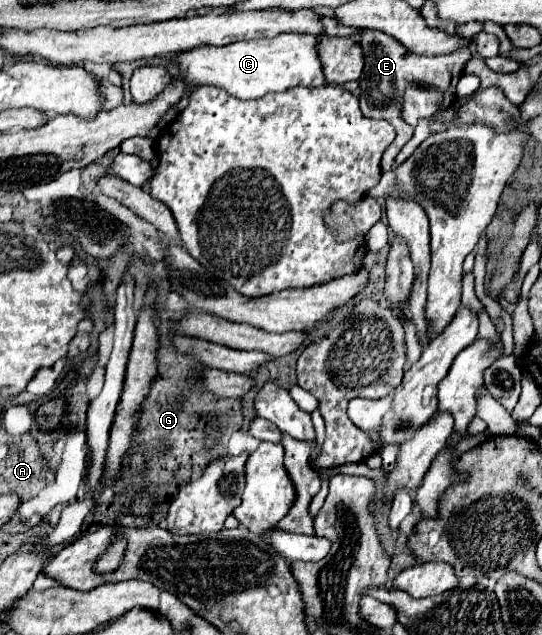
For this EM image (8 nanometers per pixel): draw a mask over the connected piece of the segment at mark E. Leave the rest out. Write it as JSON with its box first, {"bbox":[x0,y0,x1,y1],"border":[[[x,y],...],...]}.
{"bbox":[359,29,471,171],"border":[[[365,29],[361,33],[361,47],[363,47],[363,57],[365,57],[365,69],[361,75],[361,93],[359,93],[361,111],[367,117],[389,121],[397,131],[395,141],[383,153],[383,171],[391,171],[397,153],[413,137],[413,127],[409,127],[409,123],[405,123],[401,119],[401,95],[411,85],[413,87],[415,85],[431,87],[435,91],[441,91],[441,97],[443,97],[441,107],[451,105],[455,99],[455,85],[463,73],[463,65],[471,57],[471,49],[459,49],[459,51],[453,51],[447,55],[425,57],[425,55],[417,55],[417,53],[405,49],[397,39],[385,35],[381,31],[373,31],[373,29]]]}

